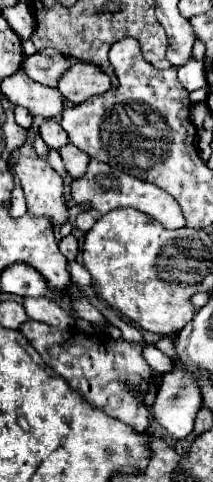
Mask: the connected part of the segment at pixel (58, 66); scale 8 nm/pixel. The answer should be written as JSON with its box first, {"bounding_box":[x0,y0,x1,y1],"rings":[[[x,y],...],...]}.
{"bounding_box":[22,49,70,87],"rings":[[[44,49],[26,57],[22,67],[34,81],[48,87],[56,87],[58,79],[70,69],[70,61],[54,49]]]}

